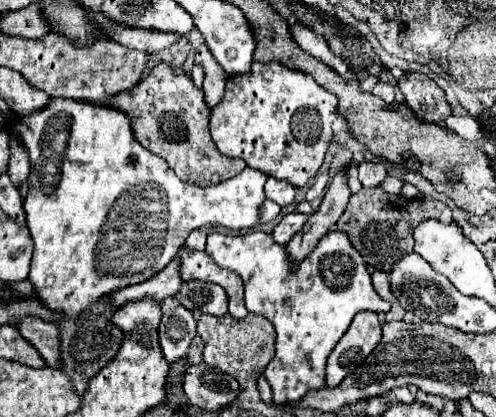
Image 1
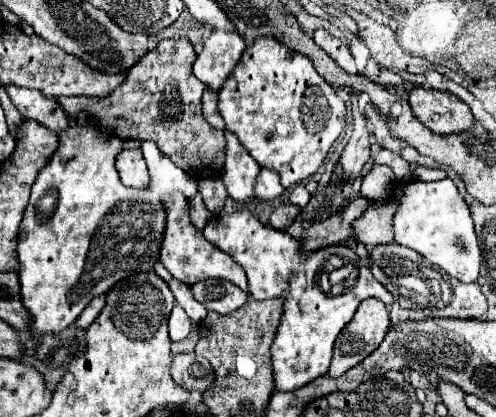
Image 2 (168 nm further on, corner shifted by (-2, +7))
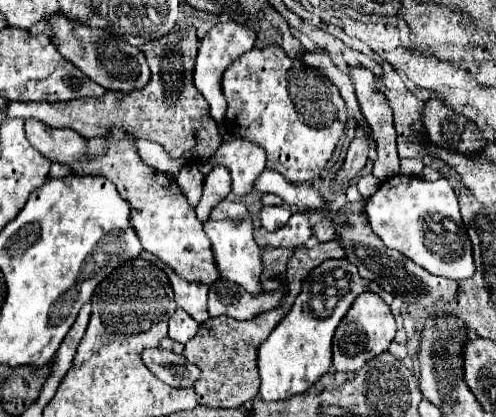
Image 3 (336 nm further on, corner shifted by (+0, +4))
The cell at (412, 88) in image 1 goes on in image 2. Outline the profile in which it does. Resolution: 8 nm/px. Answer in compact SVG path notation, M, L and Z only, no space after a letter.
M413 87L409 91L413 115L435 133L459 133L473 127L473 115L467 103L447 91Z

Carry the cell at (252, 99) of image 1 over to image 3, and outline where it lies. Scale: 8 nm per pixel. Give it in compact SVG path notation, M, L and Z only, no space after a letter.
M267 46L263 50L253 48L251 52L241 56L241 60L233 62L225 70L221 86L229 106L225 114L227 130L233 132L235 136L245 136L255 144L261 144L261 148L265 148L267 152L269 170L279 172L287 180L295 180L295 182L313 180L323 172L345 130L347 106L337 86L333 86L319 70L303 64L301 60L285 56L285 52L281 52L281 48L277 46Z

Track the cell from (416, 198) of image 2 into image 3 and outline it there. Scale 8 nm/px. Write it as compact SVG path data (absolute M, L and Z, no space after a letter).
M397 174L385 180L379 190L365 200L373 232L391 250L401 252L415 264L423 266L435 276L463 280L473 276L473 252L459 214L455 192L447 178L427 182L417 176Z

